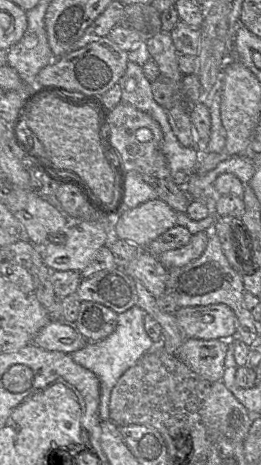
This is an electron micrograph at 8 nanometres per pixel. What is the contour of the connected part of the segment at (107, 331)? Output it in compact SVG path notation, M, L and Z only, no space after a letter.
M81 301L75 328L88 342L107 338L115 330L118 314L110 308L91 301Z

